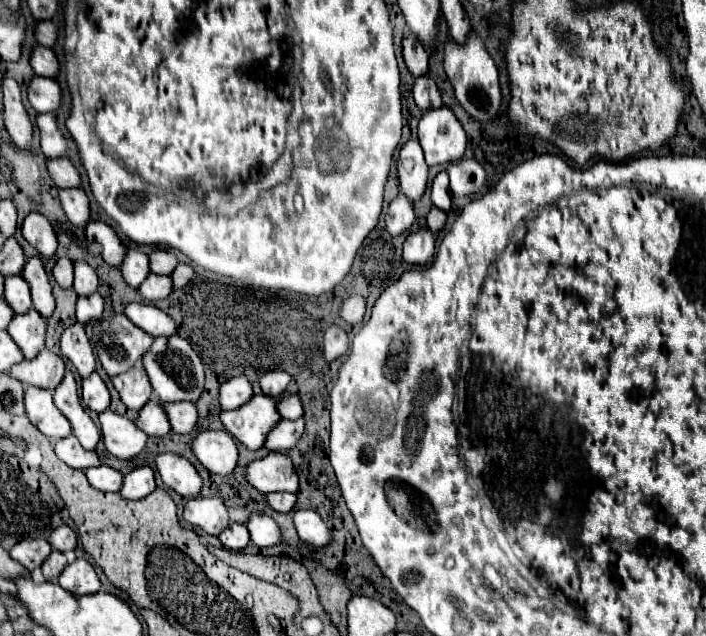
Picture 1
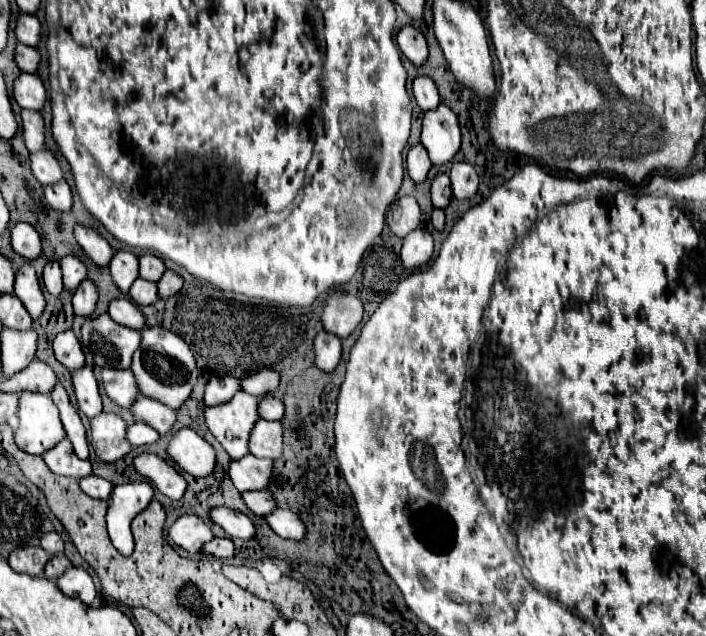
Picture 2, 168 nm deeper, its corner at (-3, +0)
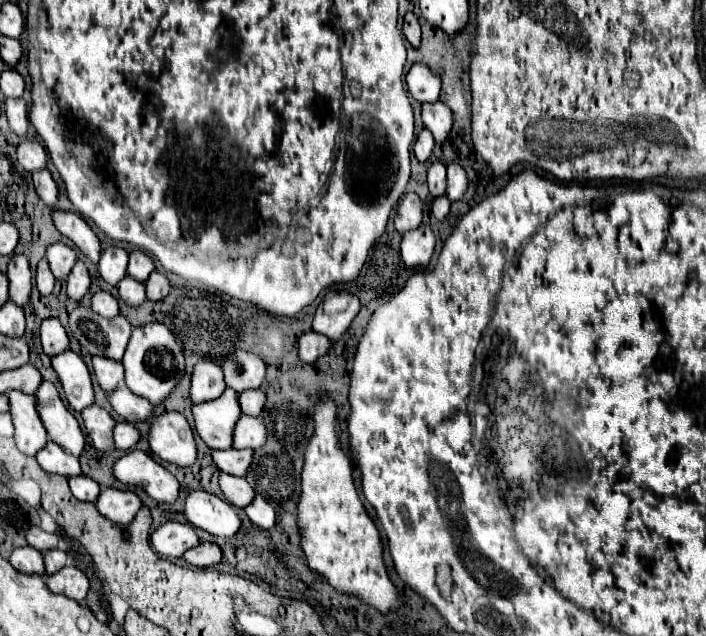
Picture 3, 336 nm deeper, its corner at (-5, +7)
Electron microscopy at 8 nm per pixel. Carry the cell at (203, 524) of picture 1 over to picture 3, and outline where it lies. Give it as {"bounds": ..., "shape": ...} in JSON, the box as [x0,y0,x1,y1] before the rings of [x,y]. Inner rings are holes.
{"bounds":[150,520,200,558],"shape":[[[170,520],[152,532],[150,544],[160,558],[180,558],[186,550],[200,544],[200,540],[188,522]]]}

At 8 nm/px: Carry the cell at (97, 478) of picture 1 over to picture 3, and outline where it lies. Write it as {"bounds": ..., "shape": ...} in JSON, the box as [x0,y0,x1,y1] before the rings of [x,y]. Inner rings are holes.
{"bounds":[68,476,100,502],"shape":[[[88,476],[68,478],[68,486],[70,486],[72,494],[82,502],[94,502],[98,498],[98,494],[100,494],[100,486]]]}

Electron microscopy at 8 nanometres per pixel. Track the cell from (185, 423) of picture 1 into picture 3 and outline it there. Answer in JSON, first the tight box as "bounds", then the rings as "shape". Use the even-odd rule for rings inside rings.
{"bounds":[108,384,154,424],"shape":[[[118,384],[118,388],[108,394],[108,402],[114,408],[114,412],[130,424],[146,420],[152,414],[152,408],[154,408],[148,400],[128,392],[126,384]]]}

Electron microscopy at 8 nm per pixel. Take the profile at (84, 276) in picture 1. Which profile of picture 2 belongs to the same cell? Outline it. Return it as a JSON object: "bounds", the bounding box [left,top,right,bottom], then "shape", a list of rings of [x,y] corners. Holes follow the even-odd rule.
{"bounds":[60,255,88,291],"shape":[[[74,255],[62,257],[60,267],[62,267],[62,275],[64,275],[64,287],[68,291],[74,291],[74,287],[78,287],[78,283],[82,283],[82,279],[88,277],[86,265]]]}

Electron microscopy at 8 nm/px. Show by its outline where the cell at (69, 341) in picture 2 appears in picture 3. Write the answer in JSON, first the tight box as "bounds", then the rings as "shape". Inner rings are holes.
{"bounds":[40,318,68,356],"shape":[[[46,318],[40,324],[40,342],[42,350],[48,356],[56,356],[68,348],[68,334],[58,322],[58,318]]]}

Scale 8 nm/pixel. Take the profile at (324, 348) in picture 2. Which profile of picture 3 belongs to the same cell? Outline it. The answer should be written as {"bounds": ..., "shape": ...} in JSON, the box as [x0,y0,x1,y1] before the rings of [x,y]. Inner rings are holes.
{"bounds":[298,330,332,362],"shape":[[[310,330],[298,338],[298,358],[302,362],[316,362],[330,350],[330,346],[332,342],[326,336],[320,336]]]}

